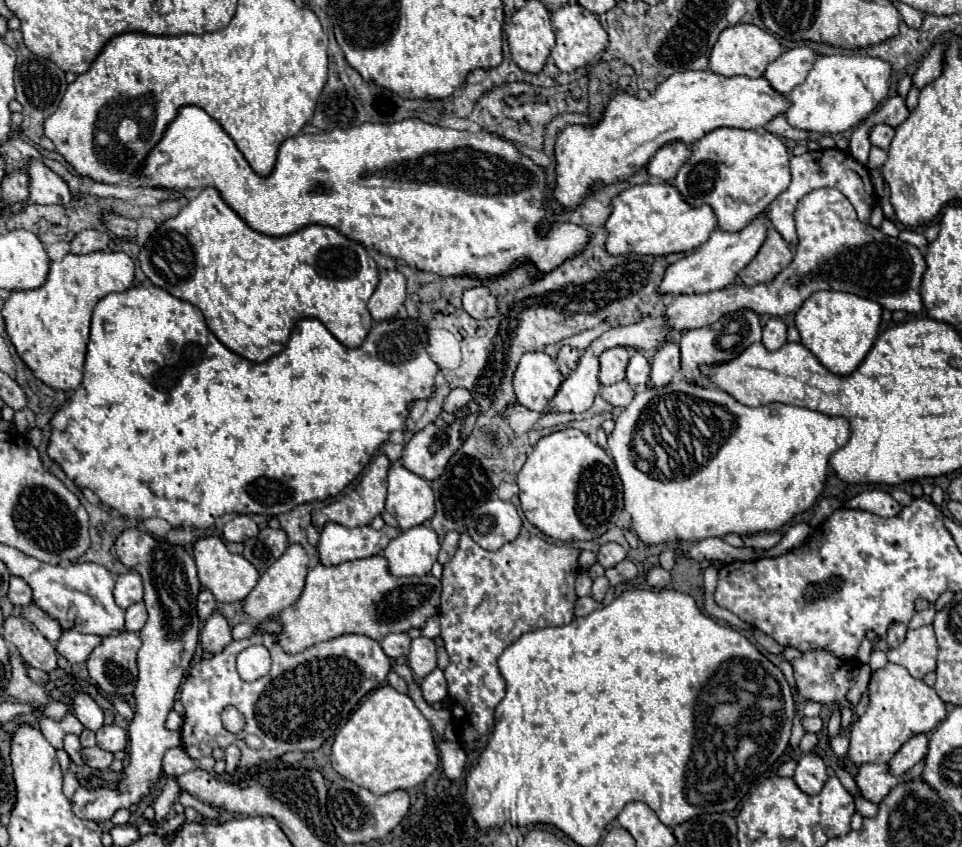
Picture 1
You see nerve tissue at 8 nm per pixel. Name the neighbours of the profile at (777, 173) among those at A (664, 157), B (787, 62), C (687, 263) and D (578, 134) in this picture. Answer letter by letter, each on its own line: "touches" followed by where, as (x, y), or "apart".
A: touches (685, 161)
B: apart
C: touches (743, 227)
D: touches (726, 126)

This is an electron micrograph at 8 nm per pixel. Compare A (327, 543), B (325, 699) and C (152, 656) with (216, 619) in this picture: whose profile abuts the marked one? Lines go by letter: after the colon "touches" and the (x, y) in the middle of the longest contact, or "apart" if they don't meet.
A: apart
B: touches (224, 648)
C: touches (198, 634)

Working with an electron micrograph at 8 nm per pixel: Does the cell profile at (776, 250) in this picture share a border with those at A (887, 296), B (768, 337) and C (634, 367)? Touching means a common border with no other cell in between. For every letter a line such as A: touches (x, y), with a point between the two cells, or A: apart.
A: touches (773, 279)
B: apart
C: apart

